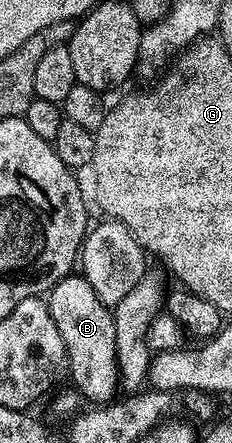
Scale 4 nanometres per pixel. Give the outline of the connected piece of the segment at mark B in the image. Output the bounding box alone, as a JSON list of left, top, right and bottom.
[46,272,120,404]

